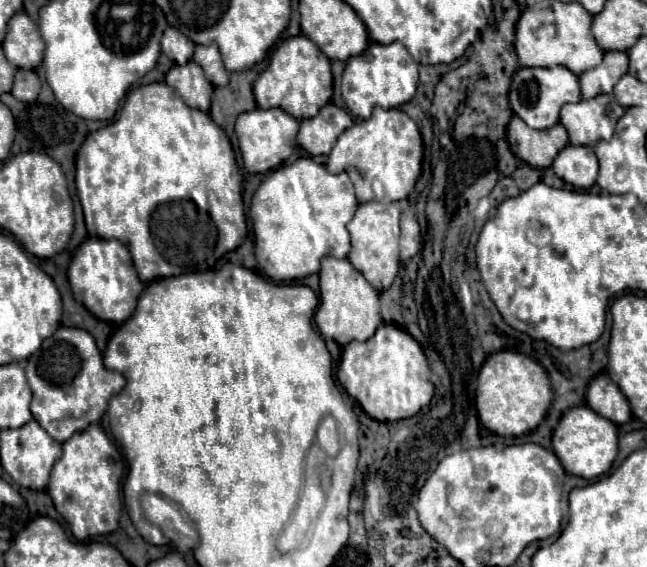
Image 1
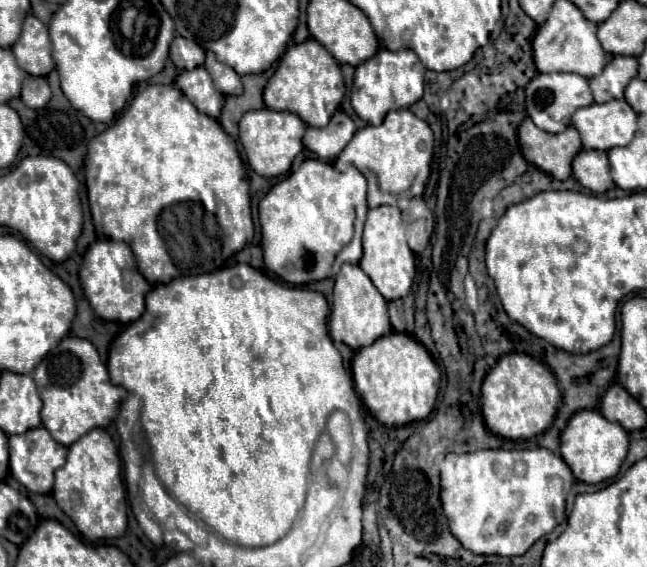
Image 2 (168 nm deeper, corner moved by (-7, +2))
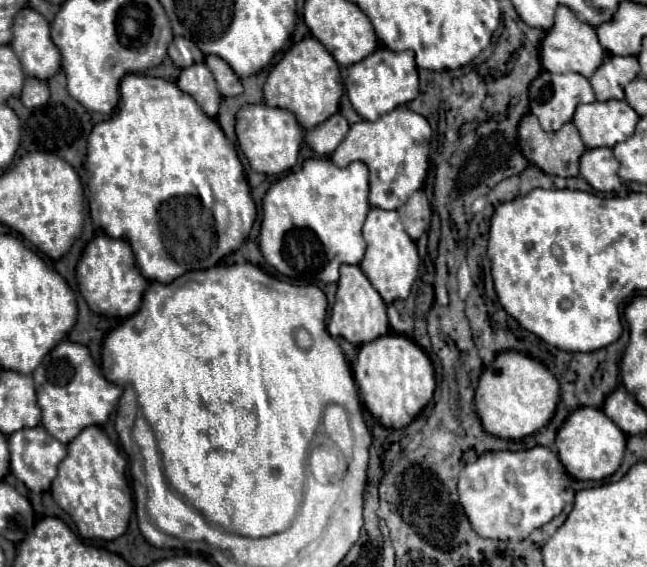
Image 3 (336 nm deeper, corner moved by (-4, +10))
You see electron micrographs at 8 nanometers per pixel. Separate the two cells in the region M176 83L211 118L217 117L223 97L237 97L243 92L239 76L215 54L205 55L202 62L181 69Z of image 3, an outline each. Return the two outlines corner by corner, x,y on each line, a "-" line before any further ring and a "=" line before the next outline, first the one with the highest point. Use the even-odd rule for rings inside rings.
205,55
203,62
208,65
209,71
212,72
222,97
237,97
243,92
241,79
220,56
=
205,62
191,64
181,69
176,83
181,92
192,96
192,99
198,103
199,108
205,112
206,116
217,117
223,97

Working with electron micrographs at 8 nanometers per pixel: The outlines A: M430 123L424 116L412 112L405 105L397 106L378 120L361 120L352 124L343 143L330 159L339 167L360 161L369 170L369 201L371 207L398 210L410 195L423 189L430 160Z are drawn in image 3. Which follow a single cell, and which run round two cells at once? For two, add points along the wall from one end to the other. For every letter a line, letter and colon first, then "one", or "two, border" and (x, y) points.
A: one

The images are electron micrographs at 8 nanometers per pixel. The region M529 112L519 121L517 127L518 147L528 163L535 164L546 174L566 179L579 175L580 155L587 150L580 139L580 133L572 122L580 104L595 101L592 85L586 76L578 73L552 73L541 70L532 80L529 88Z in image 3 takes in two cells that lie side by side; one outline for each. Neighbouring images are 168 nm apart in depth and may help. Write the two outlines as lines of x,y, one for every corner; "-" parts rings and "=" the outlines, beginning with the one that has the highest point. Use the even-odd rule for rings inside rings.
541,70
540,74
532,80
529,88
529,113
536,116
540,127
546,132
557,132
564,124
572,121
574,112
580,104
592,103
595,101
595,94
592,85
586,76
578,73
552,73
=
531,113
521,117
517,127
518,147
528,163
535,164
546,174
566,179
579,175
580,155
587,150
586,145
580,139
580,133
572,121
564,124
557,132
546,132
540,127
539,120

